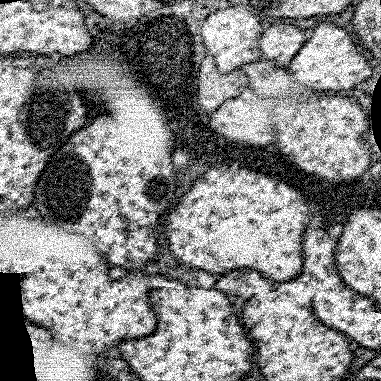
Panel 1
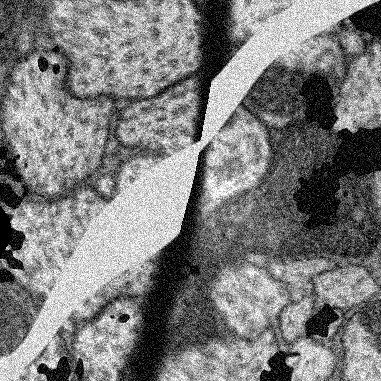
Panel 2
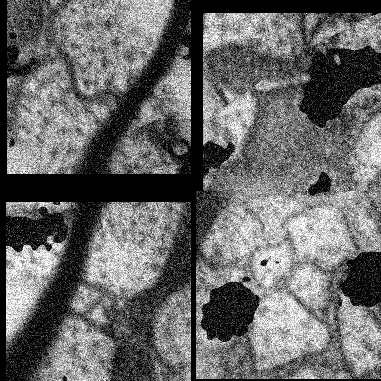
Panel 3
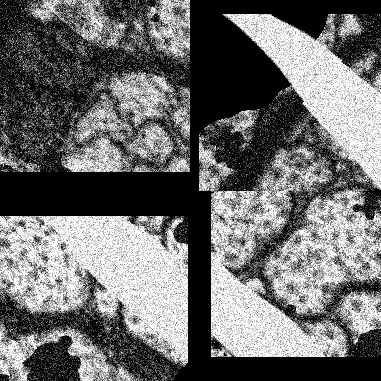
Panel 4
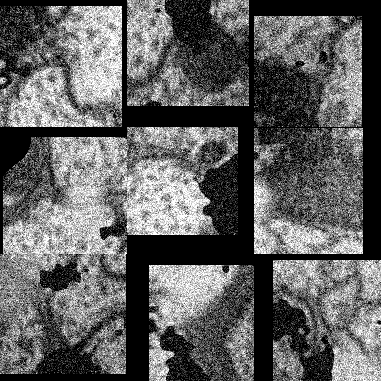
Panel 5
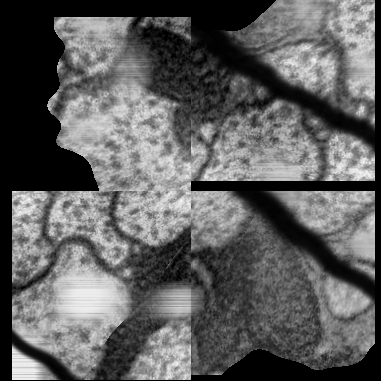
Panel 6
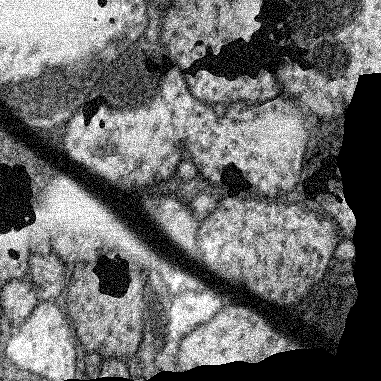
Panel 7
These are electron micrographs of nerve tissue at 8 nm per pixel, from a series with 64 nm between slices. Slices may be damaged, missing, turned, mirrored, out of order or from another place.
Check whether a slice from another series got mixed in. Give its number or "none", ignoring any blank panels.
none

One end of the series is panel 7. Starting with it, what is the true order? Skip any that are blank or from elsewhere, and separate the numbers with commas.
7, 2, 4, 3, 1, 6, 5

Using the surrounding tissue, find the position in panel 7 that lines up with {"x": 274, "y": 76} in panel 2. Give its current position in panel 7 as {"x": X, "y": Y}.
{"x": 42, "y": 80}

